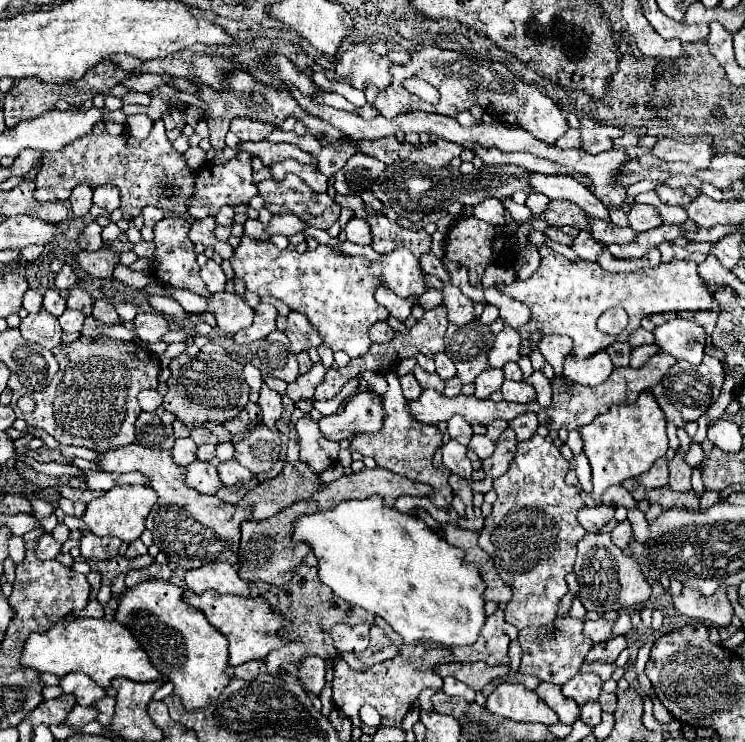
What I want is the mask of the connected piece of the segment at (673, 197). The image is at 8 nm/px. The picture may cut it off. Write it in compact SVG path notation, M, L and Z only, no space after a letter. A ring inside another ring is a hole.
M658 187L658 189L656 189L656 193L660 195L662 203L666 203L666 205L678 205L678 207L686 209L686 207L688 207L688 203L692 203L692 197L688 197L688 195L686 195L684 191L680 191L680 189Z

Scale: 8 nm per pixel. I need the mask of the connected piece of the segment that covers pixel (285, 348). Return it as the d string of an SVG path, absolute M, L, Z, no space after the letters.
M276 329L266 339L250 343L244 355L262 375L272 375L286 383L292 383L298 377L298 361L290 351L290 339L284 331Z

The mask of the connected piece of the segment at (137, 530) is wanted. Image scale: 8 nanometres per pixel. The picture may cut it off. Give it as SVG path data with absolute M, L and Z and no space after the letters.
M120 485L120 487L112 487L110 491L106 491L102 497L96 497L88 503L82 521L88 525L88 529L98 535L98 537L118 537L126 543L136 541L142 531L144 531L144 521L152 509L152 505L156 503L158 495L156 491L152 491L152 487L146 485Z

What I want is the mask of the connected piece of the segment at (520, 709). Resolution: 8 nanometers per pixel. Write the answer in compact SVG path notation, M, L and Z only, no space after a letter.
M498 685L486 699L486 709L494 715L512 719L512 721L532 721L554 725L558 723L556 713L524 685Z

